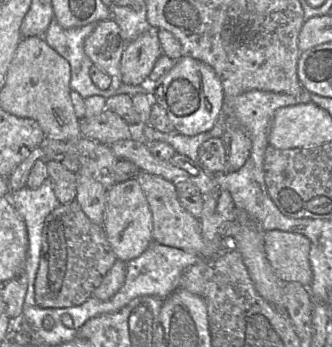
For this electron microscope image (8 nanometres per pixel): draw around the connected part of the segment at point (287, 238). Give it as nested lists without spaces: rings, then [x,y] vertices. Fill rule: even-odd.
[[[266,231],[265,252],[276,275],[285,283],[299,282],[306,288],[313,273],[309,260],[310,240],[299,233]]]

